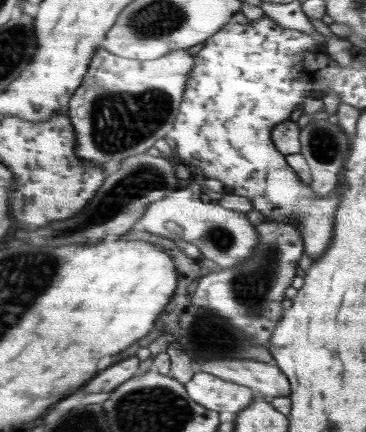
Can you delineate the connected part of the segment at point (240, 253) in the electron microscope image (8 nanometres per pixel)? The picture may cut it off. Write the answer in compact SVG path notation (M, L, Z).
M198 180L198 183L190 183L186 189L172 191L160 201L151 203L134 229L146 231L153 238L189 241L199 247L204 258L216 261L220 267L232 267L251 256L259 235L255 226L248 221L246 213L226 209L218 201L202 202L200 193L203 187L203 181Z

